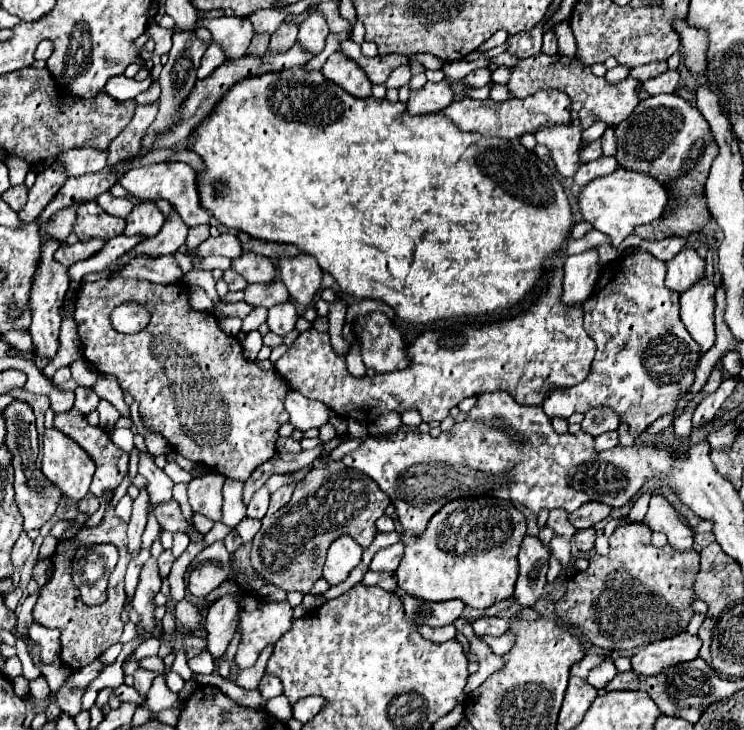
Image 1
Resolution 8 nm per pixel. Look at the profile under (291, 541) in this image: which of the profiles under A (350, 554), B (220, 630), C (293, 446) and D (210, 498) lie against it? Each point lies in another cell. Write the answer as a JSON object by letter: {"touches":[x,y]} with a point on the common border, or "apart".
{"A":{"touches":[335,540]},"B":"apart","C":"apart","D":"apart"}

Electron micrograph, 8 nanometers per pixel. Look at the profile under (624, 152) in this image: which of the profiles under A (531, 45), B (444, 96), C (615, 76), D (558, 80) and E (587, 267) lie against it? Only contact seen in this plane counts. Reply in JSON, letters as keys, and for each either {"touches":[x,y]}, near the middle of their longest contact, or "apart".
{"A":"apart","B":"apart","C":"apart","D":{"touches":[629,115]},"E":"apart"}

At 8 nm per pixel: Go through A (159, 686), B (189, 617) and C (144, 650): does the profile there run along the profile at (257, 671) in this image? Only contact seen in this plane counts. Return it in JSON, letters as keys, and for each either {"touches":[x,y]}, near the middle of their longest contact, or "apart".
{"A":"apart","B":"apart","C":"apart"}

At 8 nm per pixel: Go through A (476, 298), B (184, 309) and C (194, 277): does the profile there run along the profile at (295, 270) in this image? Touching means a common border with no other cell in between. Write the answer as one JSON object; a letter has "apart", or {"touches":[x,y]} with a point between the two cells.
{"A":{"touches":[315,260]},"B":"apart","C":"apart"}

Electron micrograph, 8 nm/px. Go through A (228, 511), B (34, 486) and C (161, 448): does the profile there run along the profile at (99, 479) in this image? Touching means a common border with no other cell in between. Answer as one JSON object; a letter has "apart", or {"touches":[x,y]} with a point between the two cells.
{"A":"apart","B":"apart","C":"apart"}

